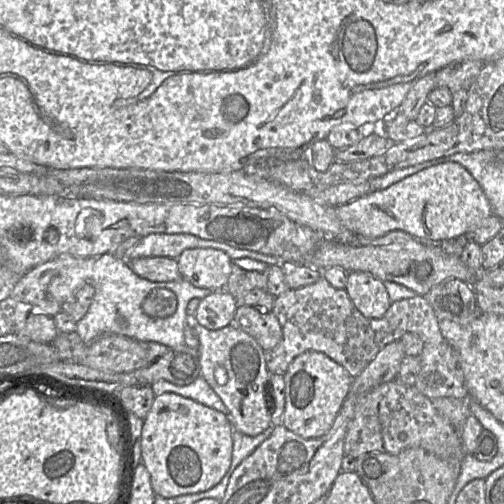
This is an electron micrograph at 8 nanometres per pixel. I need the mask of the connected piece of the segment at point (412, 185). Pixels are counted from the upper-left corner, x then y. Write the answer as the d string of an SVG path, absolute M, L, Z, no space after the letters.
M456 162L423 169L386 189L336 207L341 224L351 232L378 238L391 231L404 231L416 239L446 241L466 235L492 215L491 204L470 172Z

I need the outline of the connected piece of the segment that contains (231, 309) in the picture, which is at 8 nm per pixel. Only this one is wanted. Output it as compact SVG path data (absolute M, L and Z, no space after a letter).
M225 289L215 290L200 300L192 319L209 330L219 330L233 324L237 300Z

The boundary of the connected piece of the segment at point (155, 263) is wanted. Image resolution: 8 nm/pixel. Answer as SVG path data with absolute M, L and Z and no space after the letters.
M142 257L131 260L129 264L137 276L152 282L171 282L182 278L174 258Z

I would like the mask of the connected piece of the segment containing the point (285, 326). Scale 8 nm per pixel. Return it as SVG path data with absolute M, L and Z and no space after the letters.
M322 276L314 284L289 289L275 297L272 313L281 325L283 337L275 348L265 351L267 369L271 374L284 375L297 356L311 350L324 353L355 378L387 344L404 335L404 331L393 327L385 317L369 319L363 316L345 289L333 287Z

